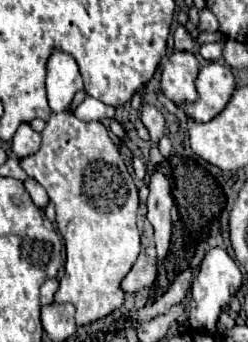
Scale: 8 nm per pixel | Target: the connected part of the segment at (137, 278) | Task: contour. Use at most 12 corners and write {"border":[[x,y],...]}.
{"border":[[139,205],[141,255],[121,281],[125,293],[149,287],[157,277],[153,227]]}

